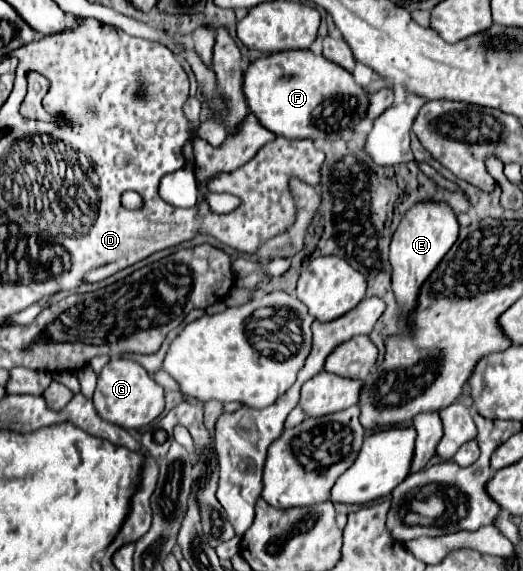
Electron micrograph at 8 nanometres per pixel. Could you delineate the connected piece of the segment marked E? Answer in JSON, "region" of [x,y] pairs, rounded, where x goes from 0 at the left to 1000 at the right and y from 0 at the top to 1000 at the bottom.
{"region":[[[799,352],[765,387],[750,429],[746,429],[746,461],[750,461],[750,506],[757,527],[769,538],[769,548],[780,552],[795,534],[795,513],[815,485],[834,471],[837,457],[860,440],[876,419],[876,387],[864,363],[853,352]]]}

